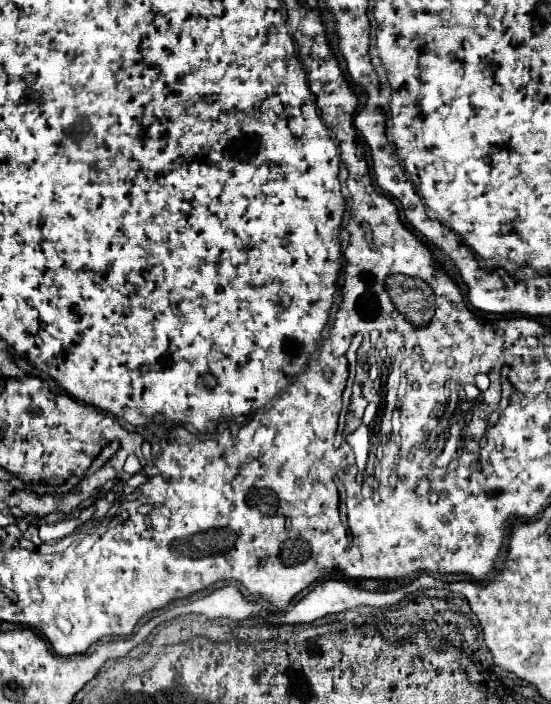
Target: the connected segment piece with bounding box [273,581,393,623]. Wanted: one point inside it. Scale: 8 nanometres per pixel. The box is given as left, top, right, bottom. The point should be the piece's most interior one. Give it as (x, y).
(328, 597)

